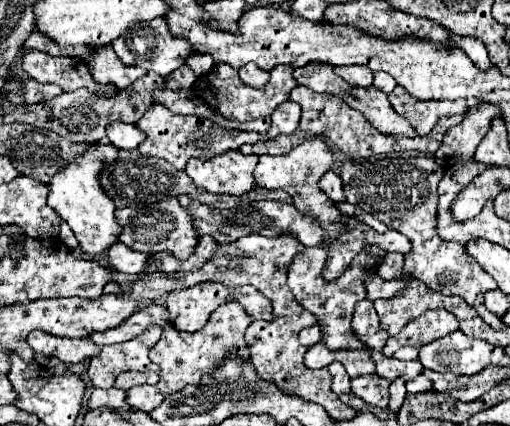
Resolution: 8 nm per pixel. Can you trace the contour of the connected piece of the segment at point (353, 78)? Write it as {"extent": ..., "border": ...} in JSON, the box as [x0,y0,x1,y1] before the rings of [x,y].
{"extent":[335,65,373,87],"border":[[[343,65],[343,67],[335,67],[335,73],[339,73],[339,77],[343,77],[349,85],[371,87],[371,83],[373,83],[373,73],[365,65]]]}

